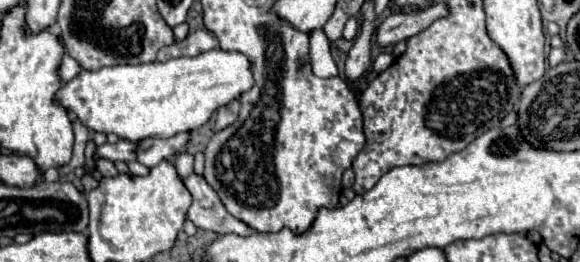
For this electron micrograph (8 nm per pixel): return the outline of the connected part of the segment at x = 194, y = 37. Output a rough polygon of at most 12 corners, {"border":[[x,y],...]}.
{"border":[[196,30],[158,52],[158,62],[218,48],[216,36]]}

